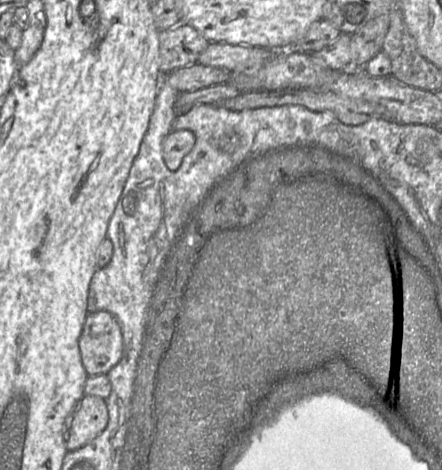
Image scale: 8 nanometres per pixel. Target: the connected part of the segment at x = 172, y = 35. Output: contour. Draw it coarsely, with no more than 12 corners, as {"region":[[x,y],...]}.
{"region":[[188,23],[159,31],[160,71],[198,62],[210,42]]}

